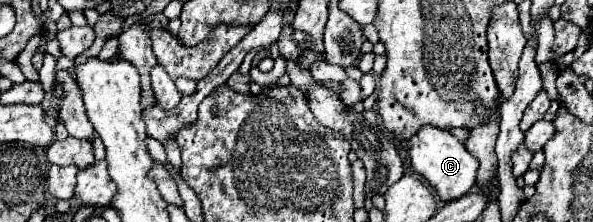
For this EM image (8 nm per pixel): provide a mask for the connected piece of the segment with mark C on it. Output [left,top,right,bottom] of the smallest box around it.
[409,127,479,203]

